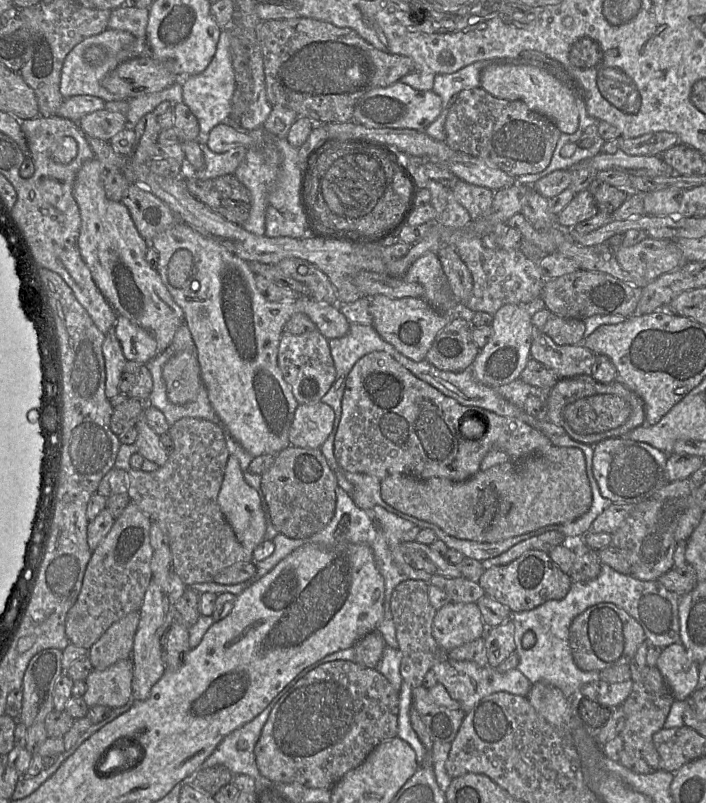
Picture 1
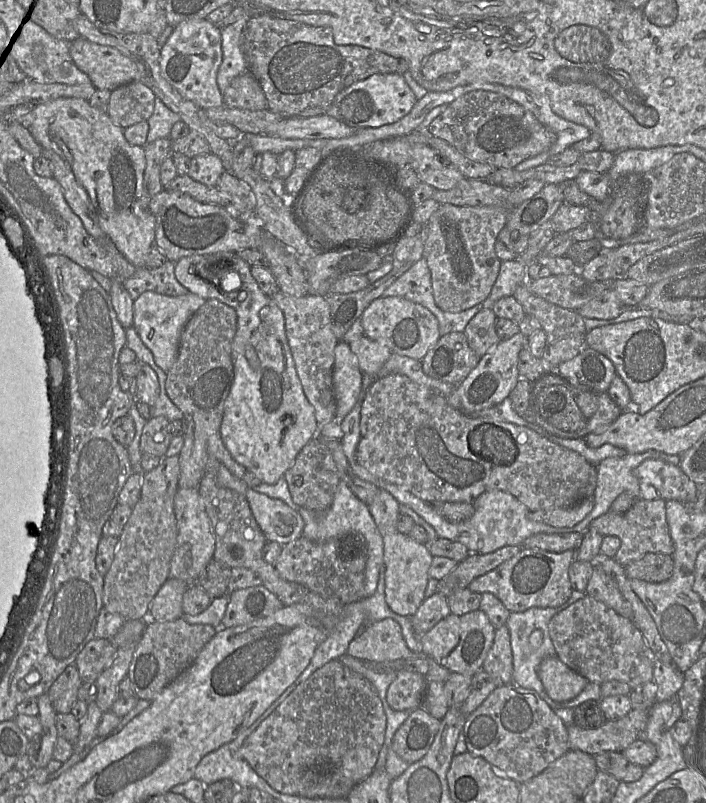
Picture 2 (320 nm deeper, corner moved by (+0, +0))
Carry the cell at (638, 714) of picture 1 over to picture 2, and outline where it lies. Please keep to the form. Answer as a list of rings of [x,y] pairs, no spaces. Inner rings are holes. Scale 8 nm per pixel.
[[[631,710],[617,720],[606,720],[600,727],[567,727],[569,748],[595,756],[601,752],[623,752],[646,729],[649,710]]]

